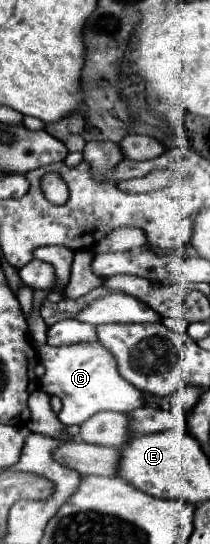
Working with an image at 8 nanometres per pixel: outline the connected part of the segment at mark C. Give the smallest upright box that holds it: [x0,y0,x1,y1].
[39,342,145,426]

